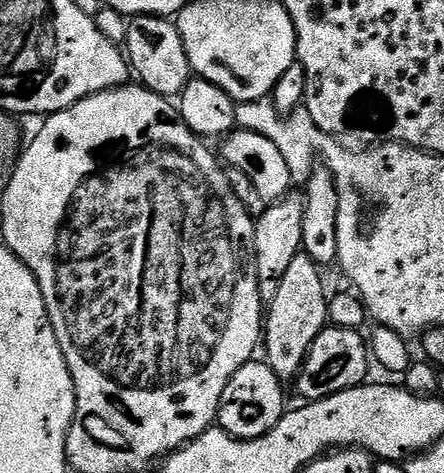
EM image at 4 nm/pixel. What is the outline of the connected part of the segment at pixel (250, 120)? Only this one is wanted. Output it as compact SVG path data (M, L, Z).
M268 98L259 99L257 102L238 104L235 109L235 122L240 130L259 133L277 145L281 157L285 160L285 165L289 168L292 184L299 187L307 183L312 169L317 165L318 158L322 162L327 158L327 153L323 149L323 141L336 139L333 135L325 134L316 125L305 105L297 106L291 112L283 114Z

